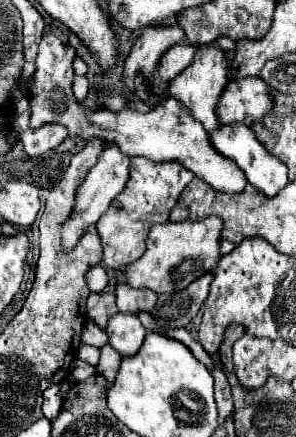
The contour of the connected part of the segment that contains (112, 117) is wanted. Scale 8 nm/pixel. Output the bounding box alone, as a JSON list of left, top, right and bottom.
[28,34,248,194]

